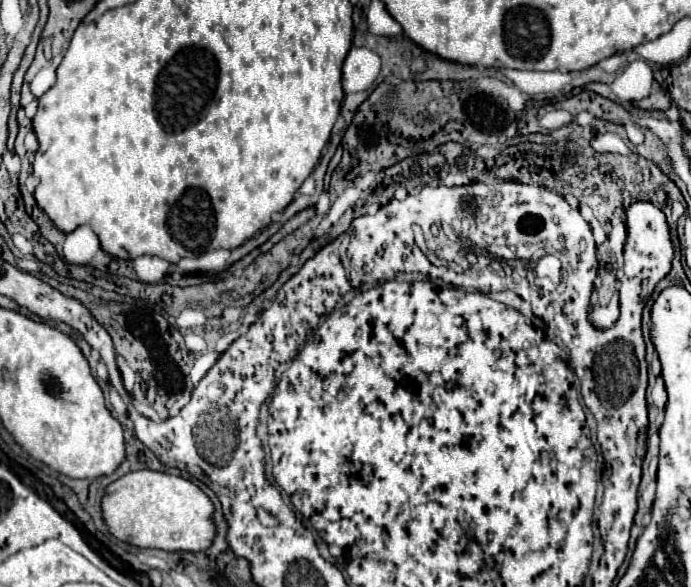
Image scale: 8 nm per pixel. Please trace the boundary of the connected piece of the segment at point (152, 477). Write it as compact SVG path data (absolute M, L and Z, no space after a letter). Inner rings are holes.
M130 471L110 483L102 497L102 517L108 531L130 545L164 551L204 551L214 537L214 505L192 481L162 471Z

